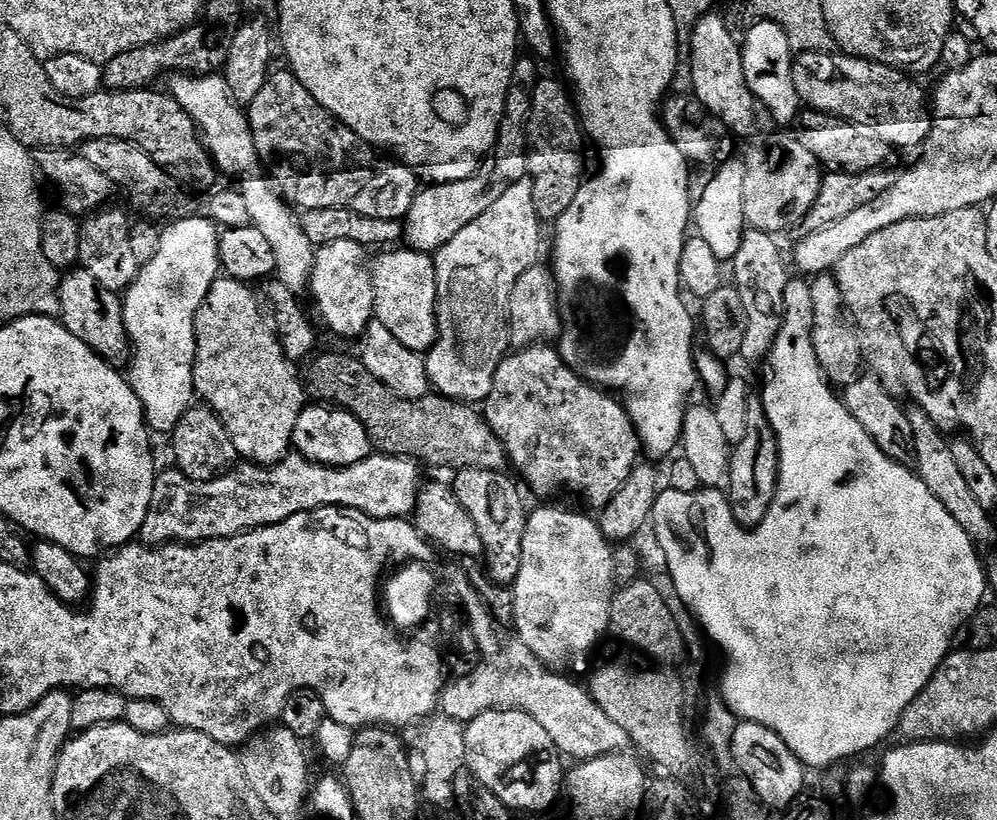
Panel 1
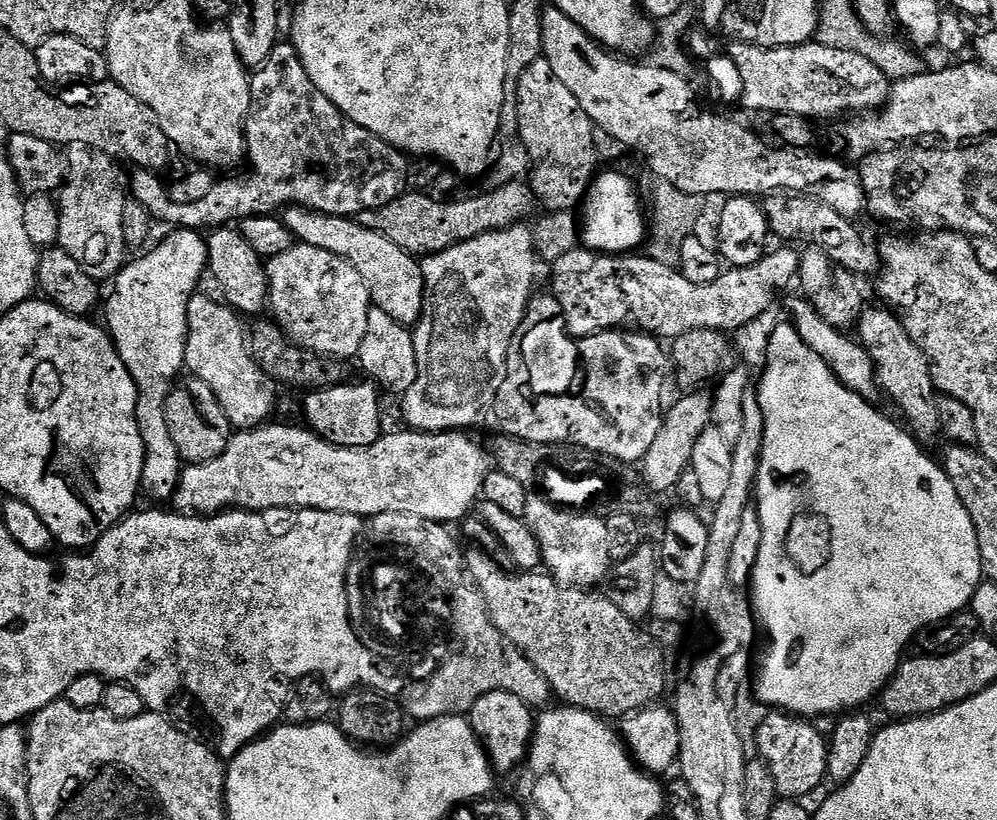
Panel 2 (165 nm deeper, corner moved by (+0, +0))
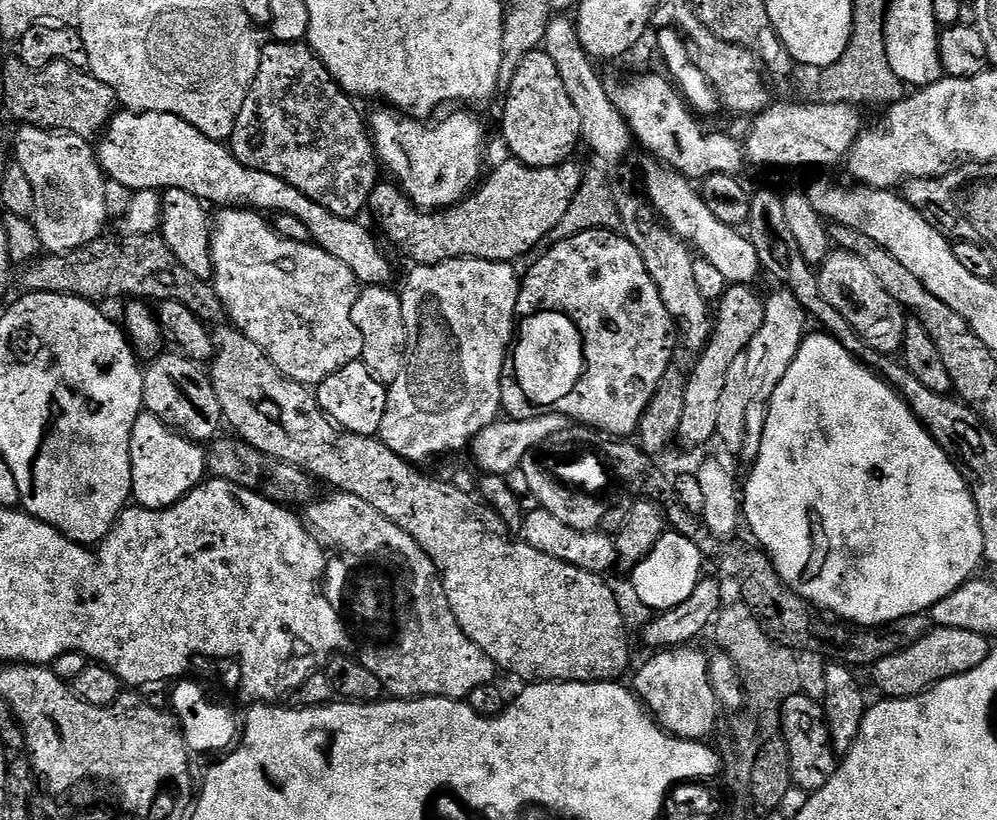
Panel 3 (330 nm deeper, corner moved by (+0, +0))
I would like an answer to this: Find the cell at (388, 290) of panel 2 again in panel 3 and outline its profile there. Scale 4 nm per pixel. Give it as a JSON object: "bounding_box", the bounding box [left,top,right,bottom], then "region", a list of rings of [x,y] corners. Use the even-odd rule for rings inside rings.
{"bounding_box":[98,110,392,286],"region":[[[120,110],[113,115],[106,131],[103,133],[100,148],[98,144],[98,159],[100,169],[108,177],[112,184],[121,184],[128,188],[129,193],[151,192],[153,190],[186,190],[186,194],[194,194],[198,199],[204,201],[205,205],[213,206],[223,210],[225,208],[239,208],[251,210],[261,214],[276,212],[280,216],[293,216],[306,226],[311,243],[317,248],[326,250],[338,262],[345,264],[354,273],[356,279],[364,286],[388,286],[392,280],[392,264],[388,256],[376,245],[376,240],[363,228],[356,224],[355,219],[343,220],[338,218],[330,210],[326,210],[323,204],[316,203],[302,190],[290,186],[282,178],[274,174],[266,174],[257,168],[248,168],[233,154],[227,143],[219,140],[206,138],[202,130],[190,126],[182,118],[174,114],[162,114],[161,112],[133,112],[131,110]]]}

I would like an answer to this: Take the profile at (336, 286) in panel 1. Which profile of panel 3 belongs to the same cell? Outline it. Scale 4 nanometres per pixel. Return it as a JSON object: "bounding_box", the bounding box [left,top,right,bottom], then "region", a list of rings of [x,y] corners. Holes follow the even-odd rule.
{"bounding_box":[214,208,362,386],"region":[[[239,208],[215,213],[214,287],[237,332],[261,348],[282,375],[315,386],[362,357],[362,334],[358,334],[352,317],[362,285],[326,250],[311,242],[289,240],[264,220],[259,212]]]}

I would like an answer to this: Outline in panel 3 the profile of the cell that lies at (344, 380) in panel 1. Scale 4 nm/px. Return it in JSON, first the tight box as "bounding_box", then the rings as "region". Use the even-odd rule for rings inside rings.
{"bounding_box":[18,235,226,326],"region":[[[159,235],[124,236],[120,240],[101,238],[95,244],[79,252],[44,254],[23,265],[18,272],[20,292],[53,292],[63,296],[77,296],[83,300],[120,300],[132,296],[137,301],[182,302],[193,314],[209,326],[225,323],[226,313],[215,287],[202,278],[194,278],[186,266],[182,266]]]}

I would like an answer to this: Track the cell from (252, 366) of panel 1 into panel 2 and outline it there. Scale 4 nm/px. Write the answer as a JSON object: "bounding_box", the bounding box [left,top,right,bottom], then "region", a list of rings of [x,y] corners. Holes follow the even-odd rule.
{"bounding_box":[184,294,277,429],"region":[[[197,294],[188,303],[184,366],[195,379],[206,382],[206,386],[214,390],[214,398],[218,398],[233,429],[257,429],[269,419],[267,416],[276,404],[277,389],[248,353],[246,328],[243,323],[240,325],[241,317],[227,303],[217,300]]]}

